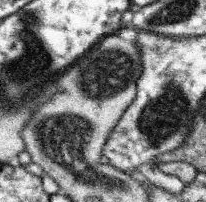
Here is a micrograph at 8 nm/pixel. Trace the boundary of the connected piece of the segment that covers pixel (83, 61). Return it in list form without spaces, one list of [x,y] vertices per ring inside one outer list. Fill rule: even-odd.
[[[118,33],[105,36],[97,42],[88,52],[85,52],[77,61],[70,66],[71,69],[59,77],[58,92],[39,105],[37,111],[31,113],[25,128],[21,131],[27,152],[31,155],[33,163],[40,165],[45,174],[59,183],[65,181],[61,177],[63,173],[63,161],[99,161],[102,157],[105,143],[108,141],[109,133],[119,123],[121,115],[136,96],[136,83],[141,77],[143,66],[138,43],[127,41],[118,36]]]

